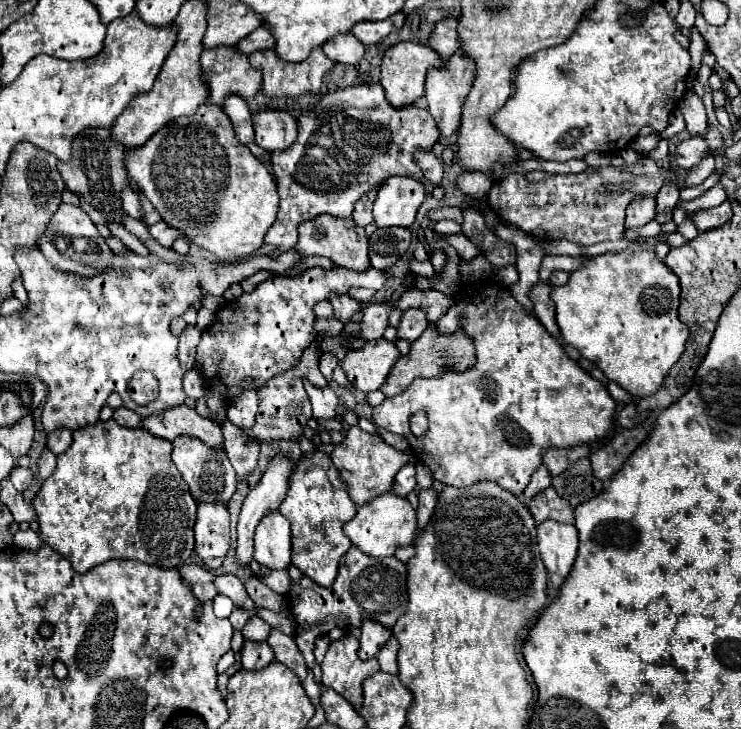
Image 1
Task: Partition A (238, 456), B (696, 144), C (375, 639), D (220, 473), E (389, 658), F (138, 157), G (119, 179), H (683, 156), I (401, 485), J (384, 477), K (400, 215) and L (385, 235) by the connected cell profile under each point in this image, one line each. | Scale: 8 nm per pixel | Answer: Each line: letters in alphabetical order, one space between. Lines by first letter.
A
B H
C
D
E
F
G
I
J
K
L

